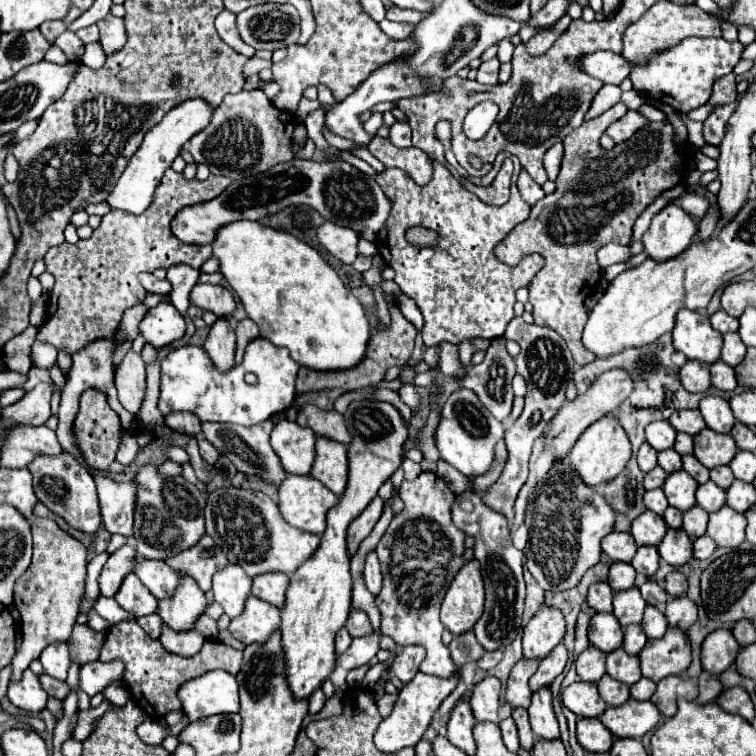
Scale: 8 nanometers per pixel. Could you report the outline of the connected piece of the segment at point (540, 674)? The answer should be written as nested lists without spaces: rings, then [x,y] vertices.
[[[558,644],[558,648],[554,648],[554,652],[550,652],[550,656],[546,656],[546,660],[540,660],[536,674],[530,678],[530,690],[536,692],[542,686],[550,686],[552,680],[564,670],[566,660],[568,660],[566,646]]]

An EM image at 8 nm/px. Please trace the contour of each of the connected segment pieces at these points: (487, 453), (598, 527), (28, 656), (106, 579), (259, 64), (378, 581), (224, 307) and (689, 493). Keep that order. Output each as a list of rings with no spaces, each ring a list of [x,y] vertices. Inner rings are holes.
[[[458,388],[448,396],[436,430],[436,448],[444,462],[452,464],[464,476],[484,474],[492,466],[494,446],[502,436],[504,436],[502,424],[494,420],[490,412],[486,412],[486,408],[478,400],[478,396],[474,396],[474,392],[466,388]]]
[[[566,460],[556,462],[538,484],[534,502],[526,508],[526,526],[530,530],[530,540],[524,548],[526,568],[544,590],[560,592],[574,588],[584,572],[598,564],[602,554],[600,542],[614,530],[614,520],[614,508],[610,508],[606,498],[582,484]]]
[[[34,516],[32,538],[34,538],[34,556],[28,570],[16,580],[14,586],[14,606],[22,618],[22,646],[12,660],[12,678],[20,680],[22,672],[40,652],[52,642],[66,642],[72,634],[76,618],[80,614],[80,600],[84,596],[88,548],[64,532],[54,520]]]
[[[126,544],[124,548],[116,550],[108,562],[104,564],[100,572],[100,594],[102,596],[114,596],[128,572],[132,572],[132,560],[136,556],[136,550],[132,544]]]
[[[250,58],[246,62],[246,66],[244,66],[244,74],[246,76],[254,76],[254,74],[258,74],[264,68],[272,68],[272,62],[270,60],[260,60],[260,58]]]
[[[368,552],[366,556],[366,564],[364,564],[364,580],[366,586],[372,594],[378,594],[382,588],[382,574],[380,574],[380,564],[378,564],[378,556],[376,552]]]
[[[196,284],[196,288],[190,292],[190,304],[202,310],[210,310],[216,316],[230,316],[236,308],[232,292],[214,284]]]
[[[684,470],[670,474],[662,486],[670,506],[674,506],[682,512],[690,510],[696,504],[696,488],[698,488],[696,480]]]

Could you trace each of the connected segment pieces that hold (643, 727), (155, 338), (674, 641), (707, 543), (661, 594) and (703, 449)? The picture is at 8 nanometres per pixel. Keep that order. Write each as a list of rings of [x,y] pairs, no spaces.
[[[628,700],[618,708],[606,708],[600,716],[600,722],[616,736],[616,738],[642,738],[650,732],[660,720],[658,708],[646,700]]]
[[[162,300],[146,312],[140,332],[154,348],[162,348],[184,336],[184,318],[168,300]]]
[[[668,628],[668,632],[658,640],[648,640],[646,648],[638,654],[642,674],[654,682],[664,676],[682,674],[692,662],[690,644],[682,630]]]
[[[700,536],[694,540],[694,558],[698,558],[698,560],[710,558],[714,550],[716,550],[716,544],[710,536]]]
[[[648,578],[642,586],[640,586],[640,592],[642,592],[642,598],[650,604],[650,606],[658,606],[662,608],[668,600],[668,594],[664,592],[664,588],[660,588],[652,578]]]
[[[704,428],[700,434],[694,436],[694,456],[706,468],[730,464],[736,452],[738,446],[734,444],[734,438],[730,434],[718,434],[710,428]]]

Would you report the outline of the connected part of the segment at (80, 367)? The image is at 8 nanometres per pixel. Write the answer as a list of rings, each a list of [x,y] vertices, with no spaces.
[[[94,340],[94,344],[90,344],[90,348],[82,348],[82,352],[76,352],[72,356],[72,368],[68,372],[66,378],[66,386],[62,390],[62,400],[60,400],[60,410],[58,410],[58,442],[62,444],[62,448],[74,456],[78,454],[78,448],[74,444],[74,436],[72,436],[72,422],[76,418],[76,410],[78,410],[78,400],[82,396],[82,392],[89,388],[97,388],[108,396],[109,406],[119,415],[123,429],[128,430],[134,415],[125,410],[120,404],[117,397],[116,386],[114,386],[114,344],[110,344],[110,340]]]

